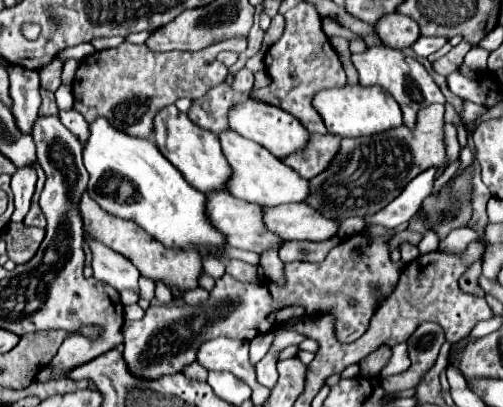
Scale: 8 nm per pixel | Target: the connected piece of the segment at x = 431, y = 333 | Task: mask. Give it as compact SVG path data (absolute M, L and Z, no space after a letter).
M421 323L417 327L417 331L407 339L407 347L409 347L407 351L409 351L409 359L411 359L409 371L389 379L385 387L397 389L397 391L417 387L421 383L423 375L433 367L443 341L445 341L445 335L439 325Z

